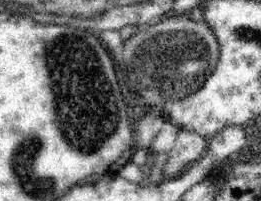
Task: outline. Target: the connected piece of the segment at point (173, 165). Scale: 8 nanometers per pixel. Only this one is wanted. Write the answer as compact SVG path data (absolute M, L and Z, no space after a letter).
M180 129L162 169L165 179L180 178L187 171L189 163L205 159L206 140L202 135Z

